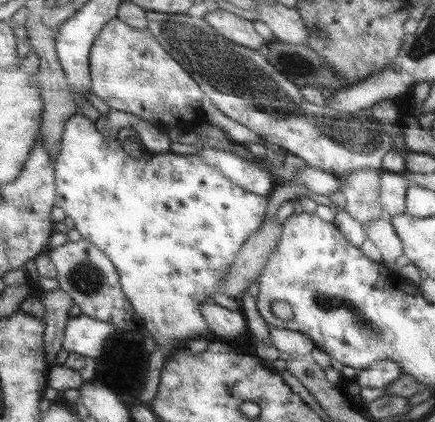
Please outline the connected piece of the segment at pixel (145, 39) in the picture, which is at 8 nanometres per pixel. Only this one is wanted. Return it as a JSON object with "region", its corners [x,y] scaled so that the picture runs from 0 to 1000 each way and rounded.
{"region":[[[283,45],[251,50],[211,116],[216,223],[257,258],[308,270],[382,306],[451,313],[476,287],[467,206],[343,64],[315,69]]]}

